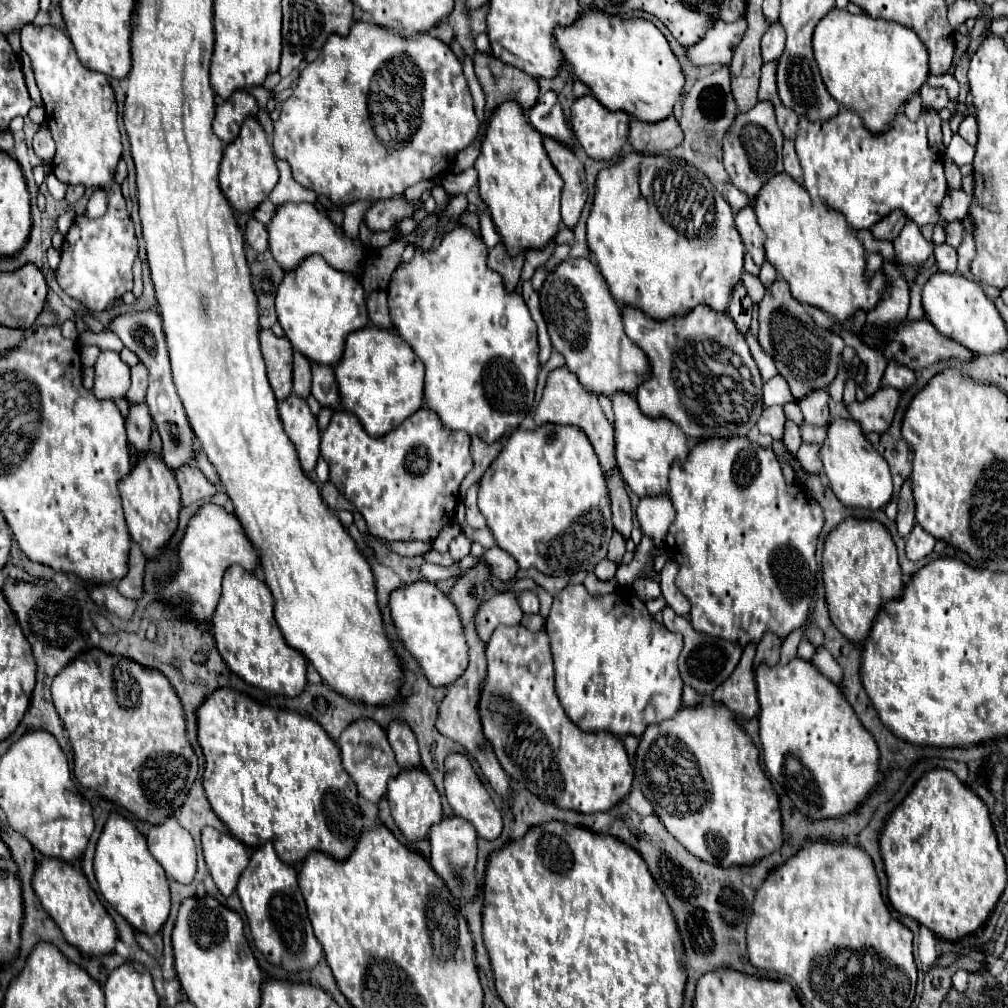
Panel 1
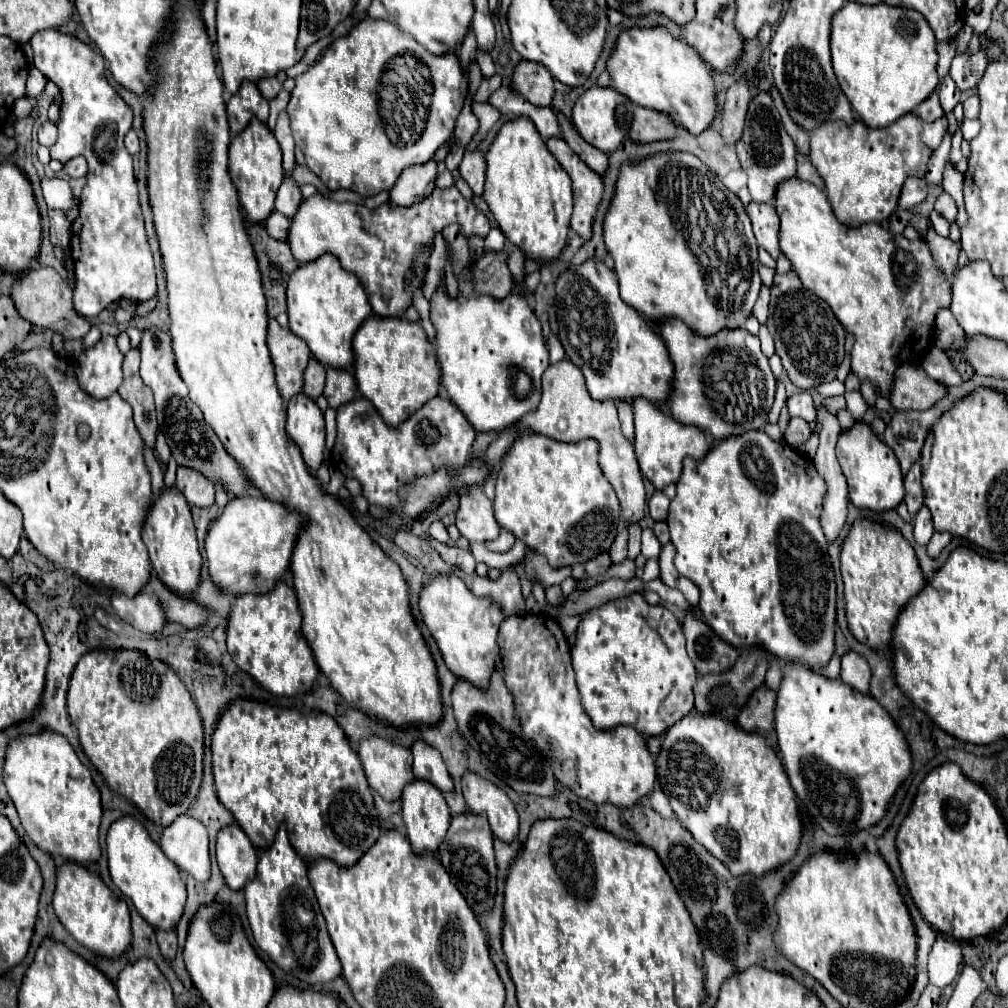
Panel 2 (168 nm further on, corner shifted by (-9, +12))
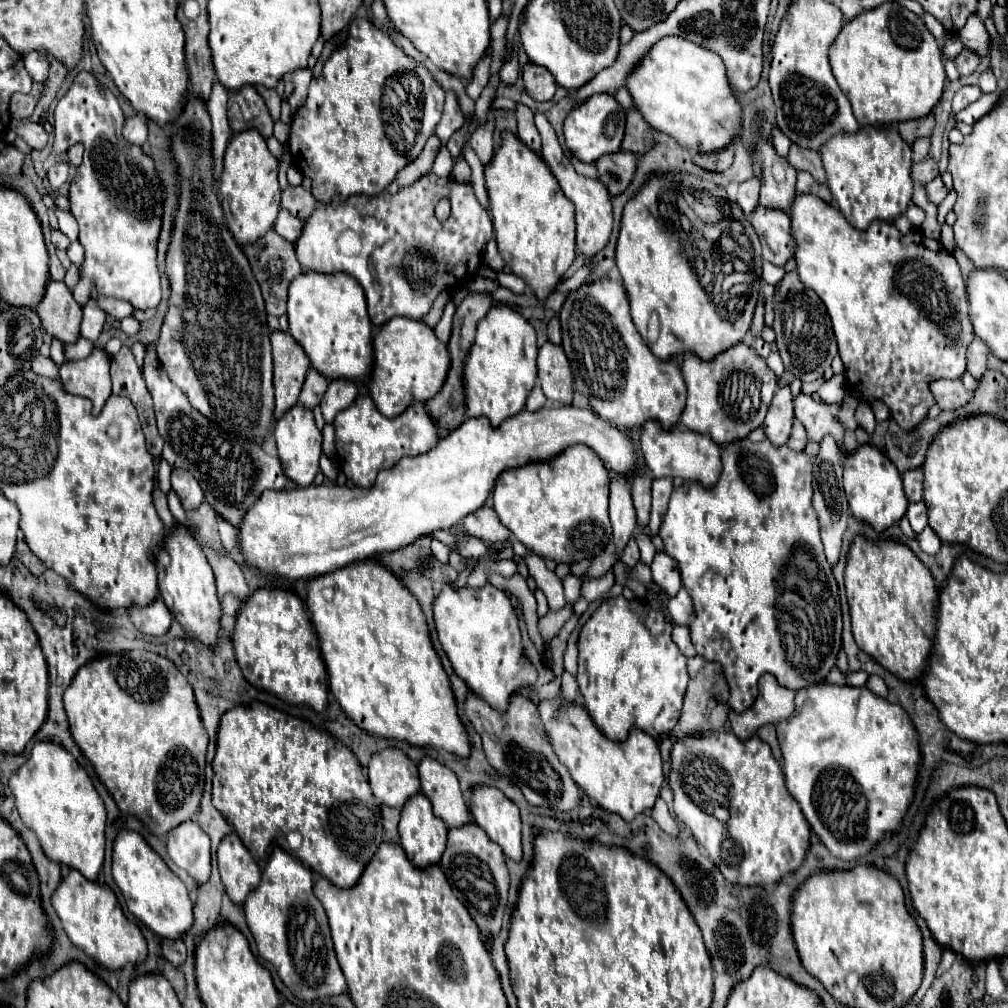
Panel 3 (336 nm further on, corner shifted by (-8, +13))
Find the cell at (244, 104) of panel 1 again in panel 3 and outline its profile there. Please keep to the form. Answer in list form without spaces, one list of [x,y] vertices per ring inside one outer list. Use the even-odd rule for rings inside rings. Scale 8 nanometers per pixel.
[[[250,85],[230,93],[228,121],[234,133],[246,131],[246,129],[258,129],[260,135],[264,135],[264,139],[272,135],[272,127],[274,127],[264,99]]]

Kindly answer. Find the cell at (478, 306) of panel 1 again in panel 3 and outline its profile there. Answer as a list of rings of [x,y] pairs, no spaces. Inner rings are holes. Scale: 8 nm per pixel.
[[[506,305],[492,307],[486,319],[478,325],[476,341],[464,369],[466,415],[486,417],[496,427],[504,419],[520,413],[536,383],[536,355],[538,347],[532,325],[518,311],[508,309]]]

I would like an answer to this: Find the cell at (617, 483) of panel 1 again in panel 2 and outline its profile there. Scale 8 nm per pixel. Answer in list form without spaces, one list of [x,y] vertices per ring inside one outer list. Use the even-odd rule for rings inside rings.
[[[625,526],[629,532],[629,558],[635,560],[635,556],[641,550],[641,526]]]

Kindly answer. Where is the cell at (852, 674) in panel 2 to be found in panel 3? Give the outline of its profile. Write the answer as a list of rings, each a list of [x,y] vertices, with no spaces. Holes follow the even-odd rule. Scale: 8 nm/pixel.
[[[872,675],[870,679],[868,679],[868,683],[866,683],[866,687],[872,691],[872,693],[876,693],[876,695],[880,695],[880,697],[886,697],[888,695],[888,689],[886,689],[886,683],[878,677],[878,675]]]

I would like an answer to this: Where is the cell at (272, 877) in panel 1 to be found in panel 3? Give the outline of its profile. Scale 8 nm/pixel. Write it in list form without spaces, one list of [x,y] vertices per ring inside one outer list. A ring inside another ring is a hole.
[[[276,847],[262,871],[262,881],[260,881],[258,889],[254,889],[244,903],[246,921],[254,935],[254,941],[258,945],[260,957],[274,965],[282,983],[294,993],[296,999],[300,999],[304,1003],[314,1003],[318,999],[334,997],[334,995],[340,995],[346,991],[346,981],[344,981],[342,969],[340,969],[336,953],[334,953],[332,937],[328,935],[330,933],[328,917],[326,917],[322,903],[314,897],[312,885],[314,885],[312,871],[304,869],[302,863],[298,863],[288,853],[284,853],[280,847]]]

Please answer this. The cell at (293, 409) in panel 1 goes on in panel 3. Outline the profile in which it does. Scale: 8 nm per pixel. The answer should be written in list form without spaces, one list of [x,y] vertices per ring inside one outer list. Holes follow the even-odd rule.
[[[294,405],[276,423],[274,441],[276,441],[278,457],[280,457],[280,463],[284,465],[286,477],[292,483],[296,483],[298,487],[308,487],[314,481],[316,473],[318,473],[318,459],[322,455],[322,433],[320,433],[320,429],[314,423],[312,411],[306,409],[306,407],[302,407],[302,405]]]

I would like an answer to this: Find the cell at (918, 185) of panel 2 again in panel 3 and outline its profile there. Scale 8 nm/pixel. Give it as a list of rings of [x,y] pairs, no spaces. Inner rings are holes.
[[[924,159],[924,161],[920,161],[920,163],[914,163],[912,165],[912,179],[914,181],[920,181],[920,183],[928,183],[928,181],[932,181],[934,177],[938,175],[938,165],[936,165],[936,161],[934,159]]]

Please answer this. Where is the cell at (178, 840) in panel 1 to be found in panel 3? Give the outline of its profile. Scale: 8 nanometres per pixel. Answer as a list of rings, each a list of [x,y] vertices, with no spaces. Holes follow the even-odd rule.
[[[186,821],[168,833],[168,855],[198,885],[210,879],[210,841],[194,821]]]

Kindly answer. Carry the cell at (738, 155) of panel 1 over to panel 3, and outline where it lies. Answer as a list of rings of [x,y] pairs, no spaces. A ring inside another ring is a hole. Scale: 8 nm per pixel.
[[[758,135],[756,139],[754,171],[762,181],[760,205],[790,211],[796,197],[796,169],[786,159],[778,157],[774,147],[766,143],[766,135]]]

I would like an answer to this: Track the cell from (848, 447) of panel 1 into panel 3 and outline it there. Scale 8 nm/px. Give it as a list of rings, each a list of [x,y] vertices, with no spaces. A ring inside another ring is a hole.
[[[860,445],[844,459],[844,491],[852,509],[852,515],[868,523],[876,531],[884,531],[898,523],[908,507],[902,491],[902,477],[892,461],[874,445]]]

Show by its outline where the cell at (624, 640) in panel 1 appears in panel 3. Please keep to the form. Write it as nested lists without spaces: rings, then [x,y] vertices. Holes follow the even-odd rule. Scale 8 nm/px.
[[[604,601],[592,617],[584,623],[578,639],[580,655],[578,655],[578,687],[584,695],[584,705],[588,715],[592,717],[594,725],[612,741],[624,741],[632,727],[660,739],[662,735],[670,733],[682,709],[682,699],[688,685],[688,671],[686,671],[686,657],[676,649],[676,643],[670,637],[672,625],[664,621],[662,613],[658,611],[658,619],[646,623],[642,615],[632,613],[630,609],[618,609],[610,601]]]

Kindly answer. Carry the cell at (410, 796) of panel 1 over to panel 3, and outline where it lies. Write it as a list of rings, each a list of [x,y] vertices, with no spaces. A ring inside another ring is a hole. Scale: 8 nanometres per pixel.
[[[418,793],[402,809],[400,845],[414,867],[424,869],[436,865],[446,849],[448,827],[432,813],[430,801]]]

